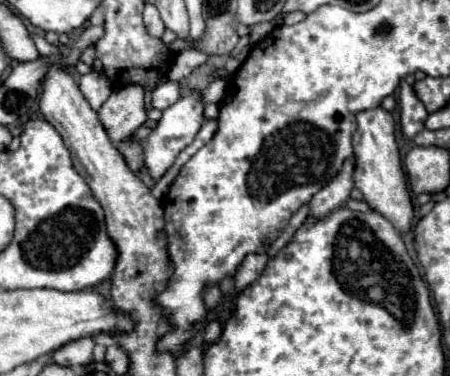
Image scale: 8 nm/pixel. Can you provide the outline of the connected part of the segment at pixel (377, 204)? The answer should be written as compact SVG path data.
M383 107L357 113L357 131L353 135L355 151L355 187L363 193L367 205L387 217L395 229L405 235L411 231L413 223L413 201L407 189L405 173L401 167L399 149L393 137L393 117Z

